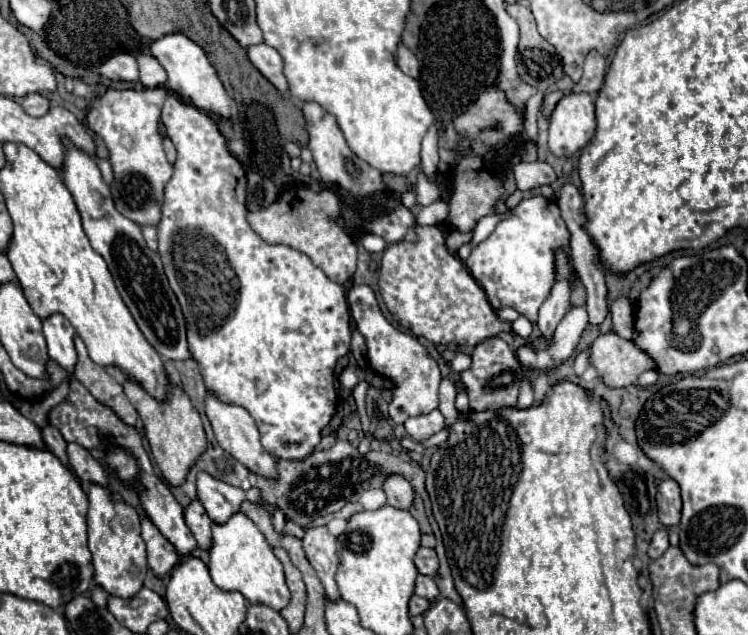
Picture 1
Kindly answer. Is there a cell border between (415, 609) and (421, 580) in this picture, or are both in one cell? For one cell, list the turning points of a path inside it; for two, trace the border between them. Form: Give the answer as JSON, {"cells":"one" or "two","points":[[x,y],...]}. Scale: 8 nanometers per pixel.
{"cells":"two","points":[[415,594],[419,595],[420,597],[425,597],[426,599],[429,599],[431,602]]}

